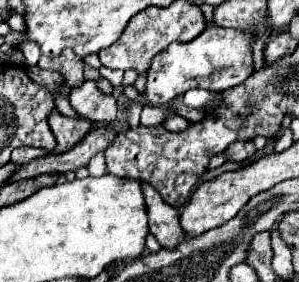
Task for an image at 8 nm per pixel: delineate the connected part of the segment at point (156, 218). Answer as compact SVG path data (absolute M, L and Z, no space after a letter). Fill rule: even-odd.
M143 183L143 195L145 195L145 207L147 207L147 217L149 217L149 231L157 237L159 245L165 249L177 247L181 241L187 237L183 235L179 227L179 213L177 209L169 207L161 195L151 187L149 183Z

